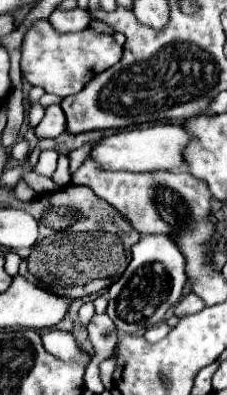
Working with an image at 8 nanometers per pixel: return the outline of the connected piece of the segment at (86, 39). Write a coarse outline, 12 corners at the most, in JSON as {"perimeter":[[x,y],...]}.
{"perimeter":[[28,27],[22,75],[60,97],[116,65],[114,35]]}

